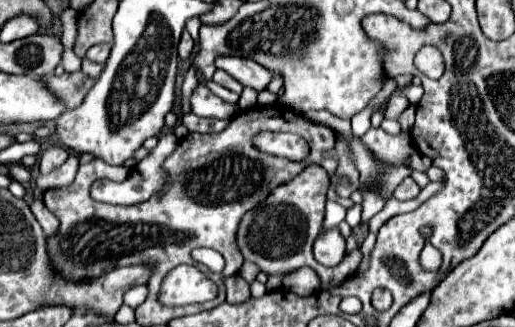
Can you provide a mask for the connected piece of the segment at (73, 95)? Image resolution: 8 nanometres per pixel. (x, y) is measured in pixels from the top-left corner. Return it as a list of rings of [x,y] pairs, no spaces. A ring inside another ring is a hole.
[[[77,71],[71,75],[63,73],[61,77],[45,75],[43,81],[49,85],[49,89],[53,89],[53,93],[57,93],[57,97],[61,97],[65,101],[67,107],[81,105],[81,101],[89,93],[89,89],[95,85],[95,79],[87,77],[83,71]]]

